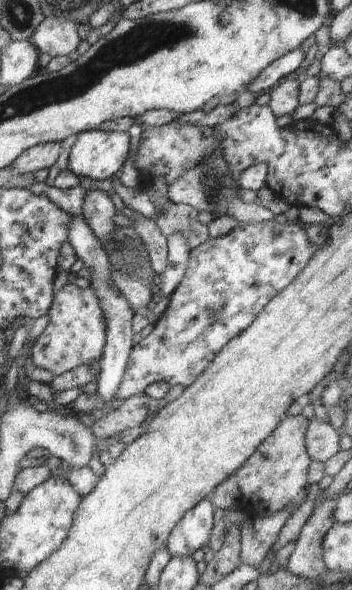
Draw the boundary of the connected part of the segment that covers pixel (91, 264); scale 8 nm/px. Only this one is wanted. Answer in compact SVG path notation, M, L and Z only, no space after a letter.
M71 216L73 218L68 230L68 242L75 249L77 256L82 259L83 267L90 269L90 287L95 291L95 296L99 301L99 308L102 310L103 317L105 318L105 346L102 357L99 359L99 376L96 383L96 392L102 396L105 404L111 405L122 381L130 350L134 345L132 340L132 335L134 335L134 332L132 332L133 313L128 305L128 300L115 286L114 280L110 276L112 263L110 263L103 245L96 239L83 216Z

